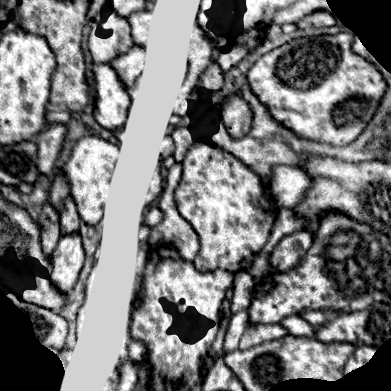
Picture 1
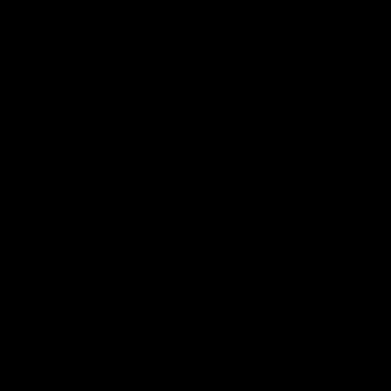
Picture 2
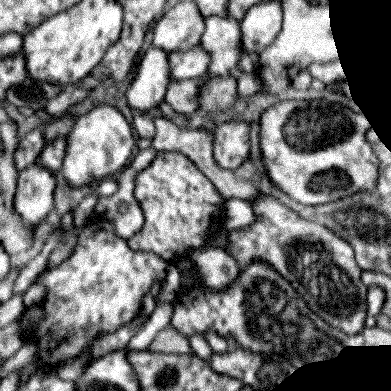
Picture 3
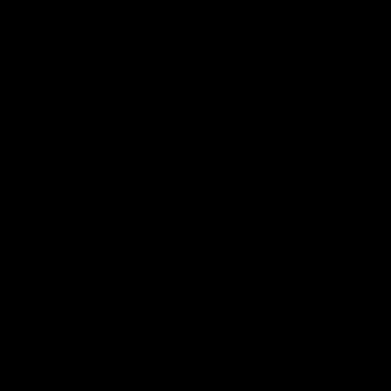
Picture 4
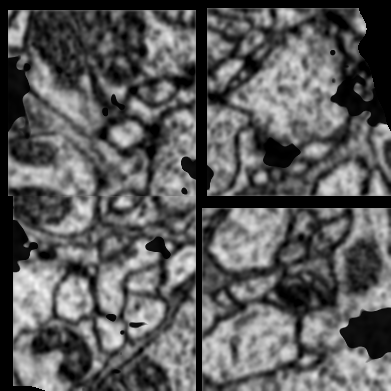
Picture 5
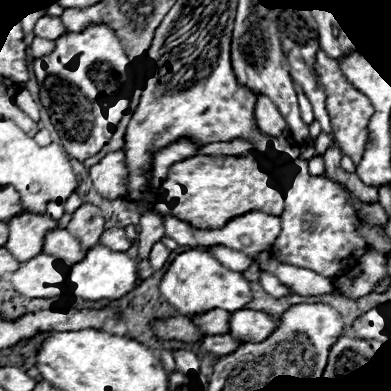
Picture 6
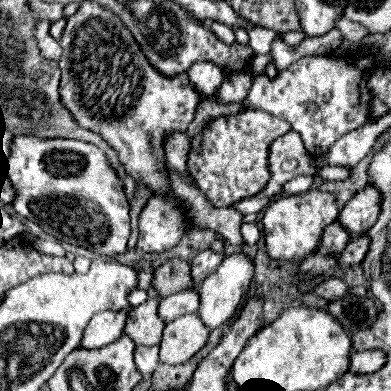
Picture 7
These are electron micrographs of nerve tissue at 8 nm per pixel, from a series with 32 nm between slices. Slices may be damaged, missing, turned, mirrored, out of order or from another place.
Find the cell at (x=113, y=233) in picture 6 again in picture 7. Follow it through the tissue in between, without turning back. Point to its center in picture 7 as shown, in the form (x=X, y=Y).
(x=204, y=264)

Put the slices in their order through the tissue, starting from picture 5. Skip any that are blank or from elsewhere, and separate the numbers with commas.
5, 1, 3, 7, 6

